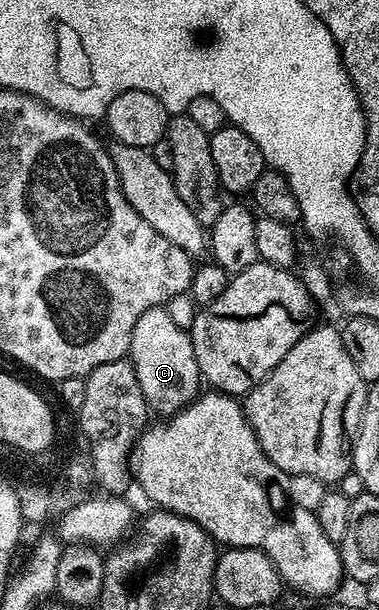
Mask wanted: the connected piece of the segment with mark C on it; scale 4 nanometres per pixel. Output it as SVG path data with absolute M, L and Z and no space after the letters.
M161 306L149 308L149 312L145 312L145 316L141 316L141 320L137 320L137 324L133 324L129 357L133 364L133 372L137 372L137 384L141 384L141 392L145 396L148 407L154 413L156 410L159 416L177 414L199 397L201 379L197 368L197 356L193 356L190 333L177 328L177 324L173 324L173 320L169 317L169 312L166 308Z

